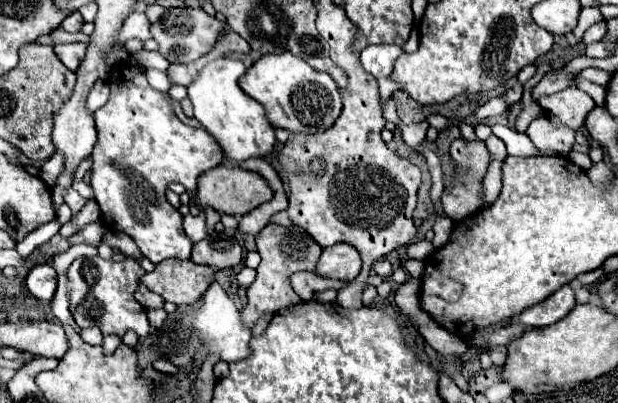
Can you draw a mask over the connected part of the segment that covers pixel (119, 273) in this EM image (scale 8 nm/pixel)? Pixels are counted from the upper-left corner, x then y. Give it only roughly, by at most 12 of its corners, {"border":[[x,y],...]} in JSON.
{"border":[[76,258],[70,312],[80,328],[150,330],[134,258]]}

